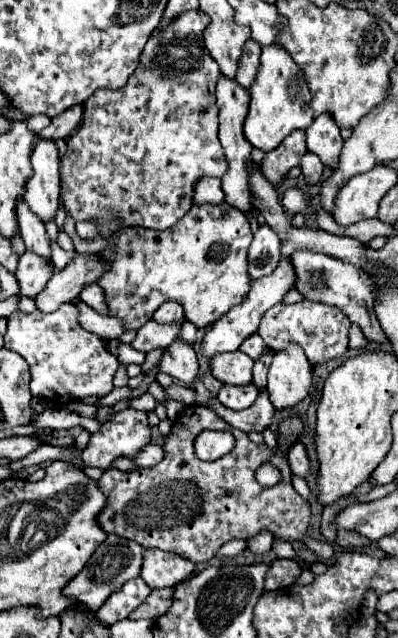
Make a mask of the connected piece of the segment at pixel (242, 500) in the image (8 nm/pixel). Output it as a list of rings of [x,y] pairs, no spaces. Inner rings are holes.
[[[187,406],[173,422],[171,434],[165,440],[165,458],[149,468],[121,472],[105,470],[97,480],[107,498],[97,522],[107,534],[117,534],[139,542],[143,548],[159,548],[181,554],[195,564],[205,564],[229,540],[253,538],[261,530],[269,530],[275,538],[295,542],[300,540],[323,560],[334,555],[333,547],[306,535],[309,526],[309,504],[291,486],[291,470],[287,452],[271,452],[265,444],[253,446],[247,436],[235,436],[235,448],[213,460],[203,462],[195,456],[193,442],[203,430],[231,430],[211,408]],[[261,464],[271,464],[281,472],[281,482],[263,488],[255,480],[255,470]]]

